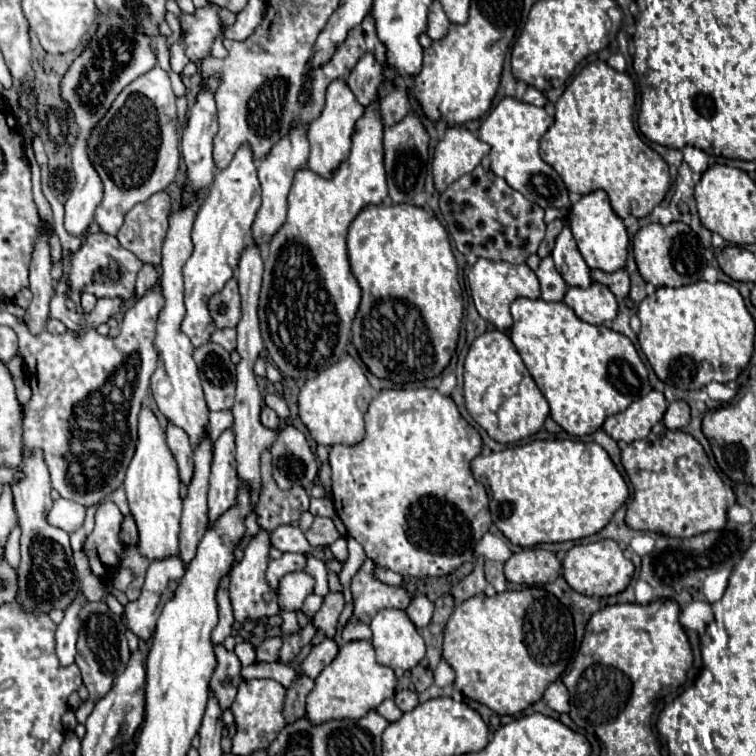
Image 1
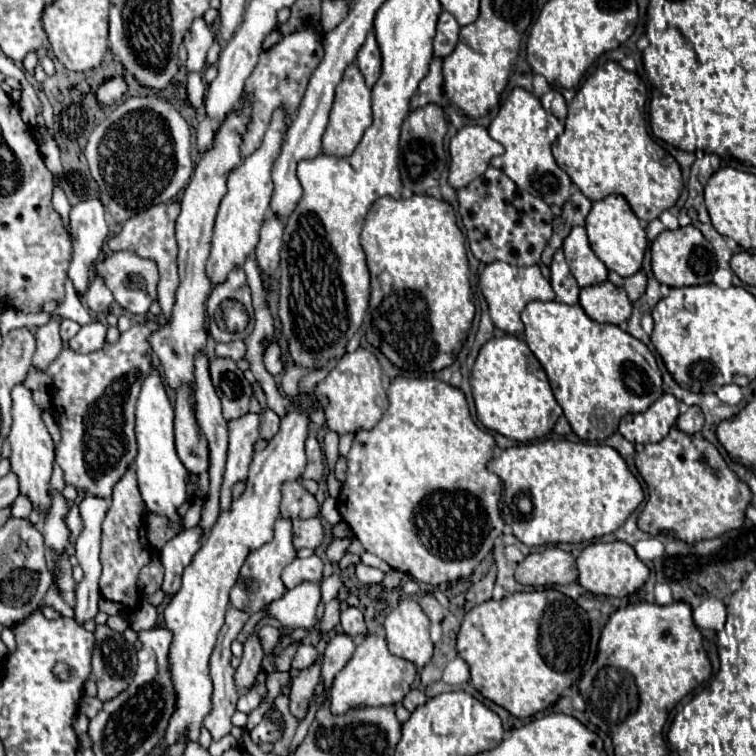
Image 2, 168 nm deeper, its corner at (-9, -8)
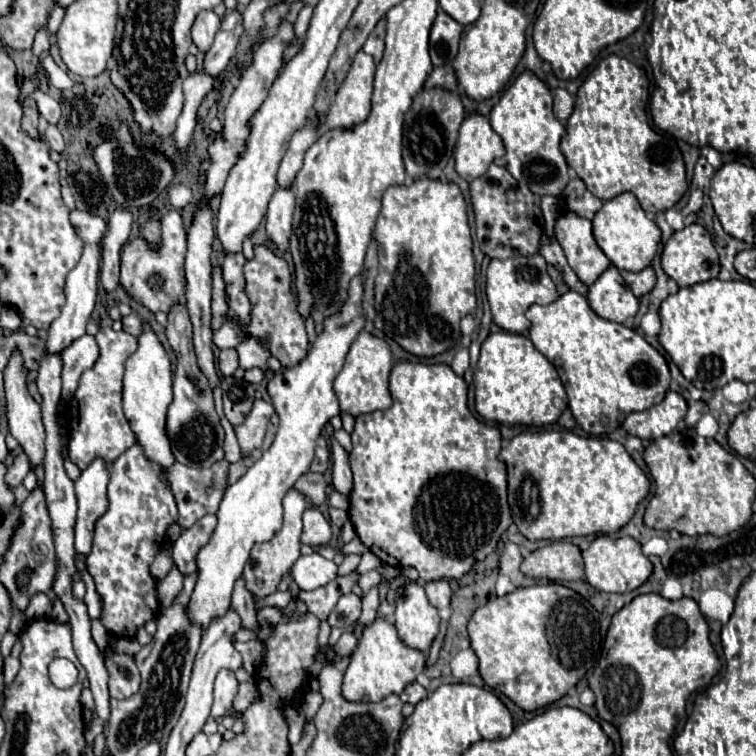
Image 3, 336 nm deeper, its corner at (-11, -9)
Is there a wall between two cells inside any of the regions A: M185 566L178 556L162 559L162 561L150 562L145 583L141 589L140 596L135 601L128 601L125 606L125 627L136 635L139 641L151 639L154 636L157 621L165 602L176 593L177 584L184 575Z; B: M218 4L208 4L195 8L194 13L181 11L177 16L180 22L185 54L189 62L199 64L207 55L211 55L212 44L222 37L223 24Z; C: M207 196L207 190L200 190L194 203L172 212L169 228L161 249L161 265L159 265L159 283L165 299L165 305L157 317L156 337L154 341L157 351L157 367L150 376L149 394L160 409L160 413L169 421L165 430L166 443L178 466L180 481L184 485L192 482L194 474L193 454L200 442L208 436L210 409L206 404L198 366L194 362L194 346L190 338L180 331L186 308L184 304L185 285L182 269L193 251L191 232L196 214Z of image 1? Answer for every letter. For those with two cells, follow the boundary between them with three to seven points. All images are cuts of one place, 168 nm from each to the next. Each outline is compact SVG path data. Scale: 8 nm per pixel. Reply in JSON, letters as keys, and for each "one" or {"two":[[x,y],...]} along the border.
{"A":"one","B":"one","C":{"two":[[169,423],[172,422],[179,426],[185,432],[189,443],[194,448]]}}

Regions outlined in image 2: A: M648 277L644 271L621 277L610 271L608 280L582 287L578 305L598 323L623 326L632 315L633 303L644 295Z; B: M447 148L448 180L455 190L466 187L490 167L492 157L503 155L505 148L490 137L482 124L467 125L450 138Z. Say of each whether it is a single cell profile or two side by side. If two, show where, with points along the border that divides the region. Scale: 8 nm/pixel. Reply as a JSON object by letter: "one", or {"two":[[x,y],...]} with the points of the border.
{"A":{"two":[[607,280],[620,286],[632,303]]},"B":"one"}

